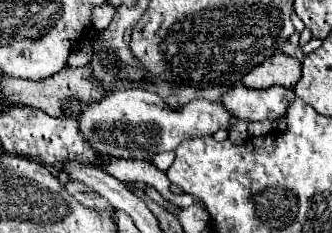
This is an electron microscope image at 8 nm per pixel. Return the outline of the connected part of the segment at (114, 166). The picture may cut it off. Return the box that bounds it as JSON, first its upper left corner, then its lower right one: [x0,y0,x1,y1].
[94,155,194,207]

